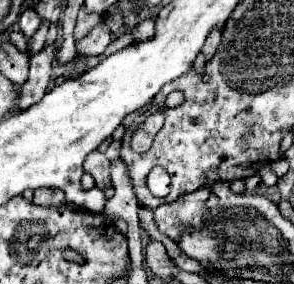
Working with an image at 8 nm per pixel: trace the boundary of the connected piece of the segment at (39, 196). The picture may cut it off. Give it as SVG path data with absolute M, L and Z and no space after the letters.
M39 188L39 190L35 190L33 202L41 204L41 206L57 206L57 204L65 202L65 194L61 194L55 188L43 188L43 190Z

